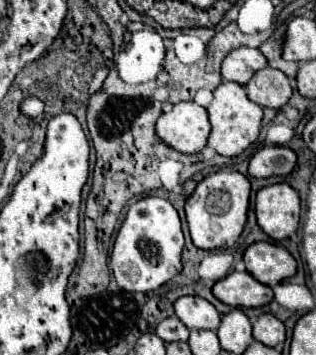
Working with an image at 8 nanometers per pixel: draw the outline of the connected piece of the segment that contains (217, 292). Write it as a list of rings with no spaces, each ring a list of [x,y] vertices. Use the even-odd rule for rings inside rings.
[[[233,271],[227,277],[219,279],[213,285],[213,295],[229,305],[229,307],[237,307],[237,309],[245,309],[245,307],[263,307],[267,303],[271,303],[273,293],[267,285],[255,281],[247,271],[239,273]]]

